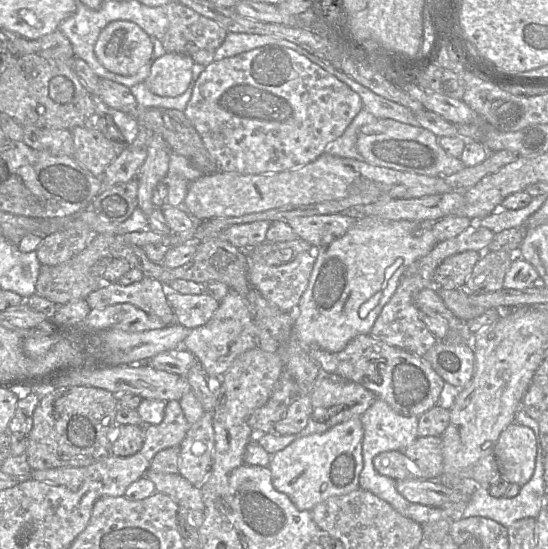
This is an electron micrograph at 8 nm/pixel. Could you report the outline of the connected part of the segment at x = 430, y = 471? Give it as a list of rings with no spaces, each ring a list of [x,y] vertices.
[[[419,436],[402,452],[420,470],[424,480],[437,480],[443,472],[441,437]]]

